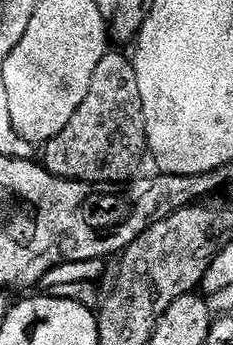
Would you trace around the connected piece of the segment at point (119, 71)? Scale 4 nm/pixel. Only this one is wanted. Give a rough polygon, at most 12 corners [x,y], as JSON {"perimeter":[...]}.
{"perimeter":[[108,51],[45,167],[122,183],[147,149],[140,83]]}

